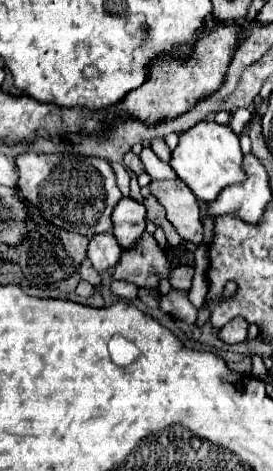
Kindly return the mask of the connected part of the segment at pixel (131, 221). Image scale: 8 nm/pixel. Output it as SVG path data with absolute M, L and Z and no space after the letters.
M122 197L112 213L112 231L120 247L130 247L144 233L146 209L130 197Z

